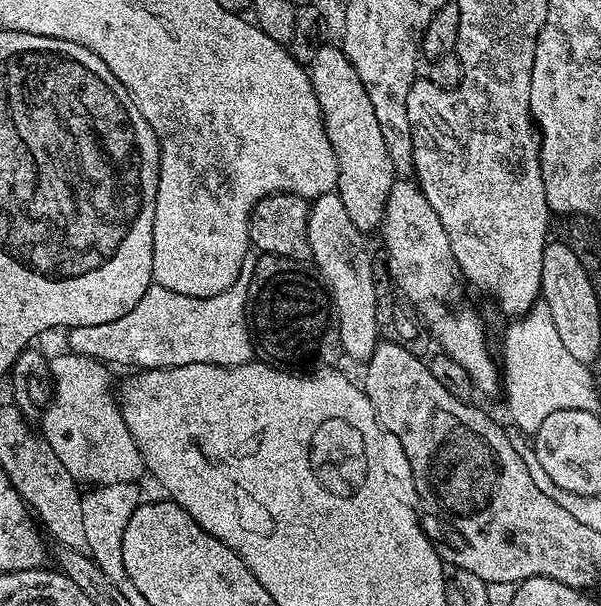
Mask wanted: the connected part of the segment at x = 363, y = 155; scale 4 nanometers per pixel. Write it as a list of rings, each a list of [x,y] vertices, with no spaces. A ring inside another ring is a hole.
[[[342,46],[316,47],[315,56],[309,64],[309,74],[321,109],[323,128],[337,157],[337,194],[341,197],[341,205],[345,205],[349,218],[359,231],[370,233],[383,222],[387,194],[397,178],[393,161],[389,161],[389,149],[385,149],[381,125],[377,125],[377,113],[373,113],[369,93],[365,93],[365,85],[361,85],[361,77],[357,77],[357,69],[353,69]]]

